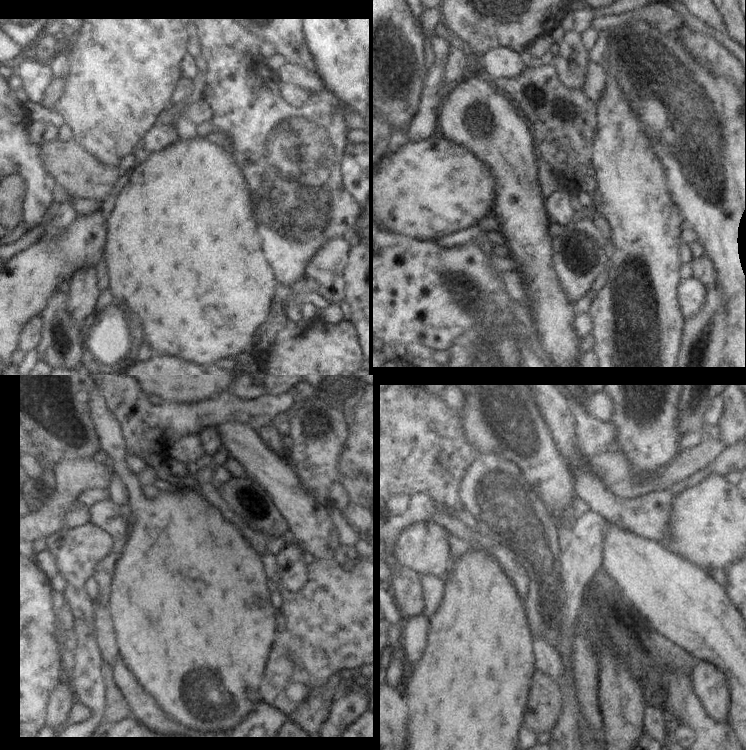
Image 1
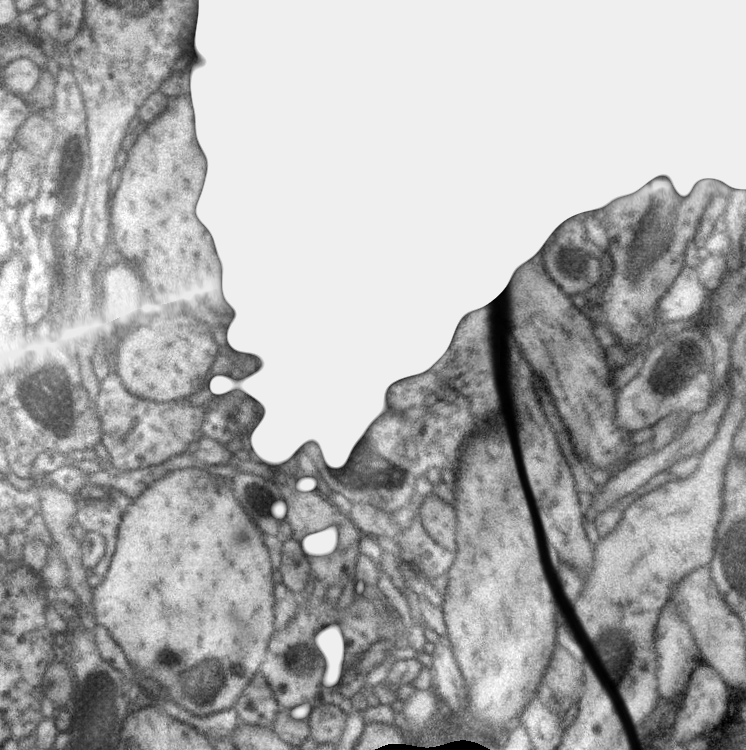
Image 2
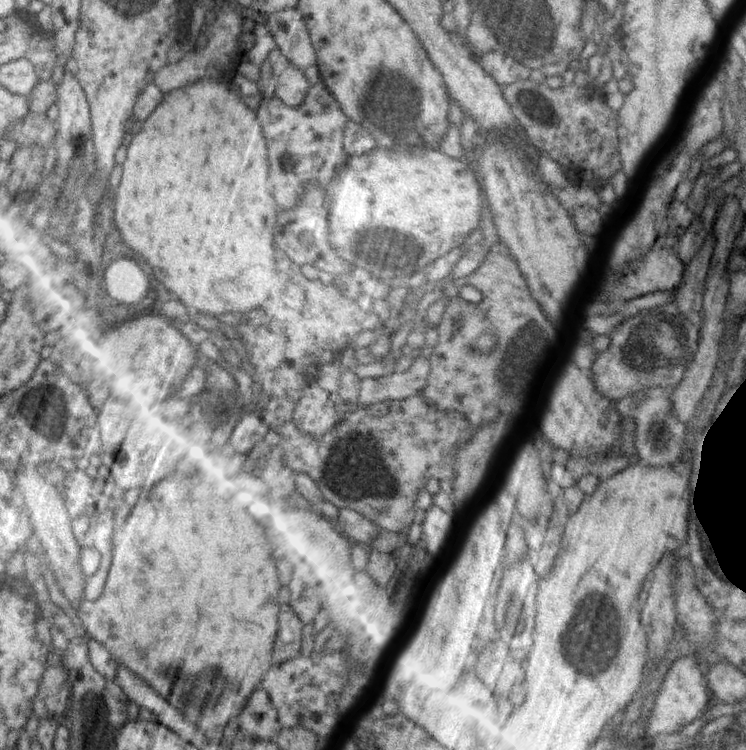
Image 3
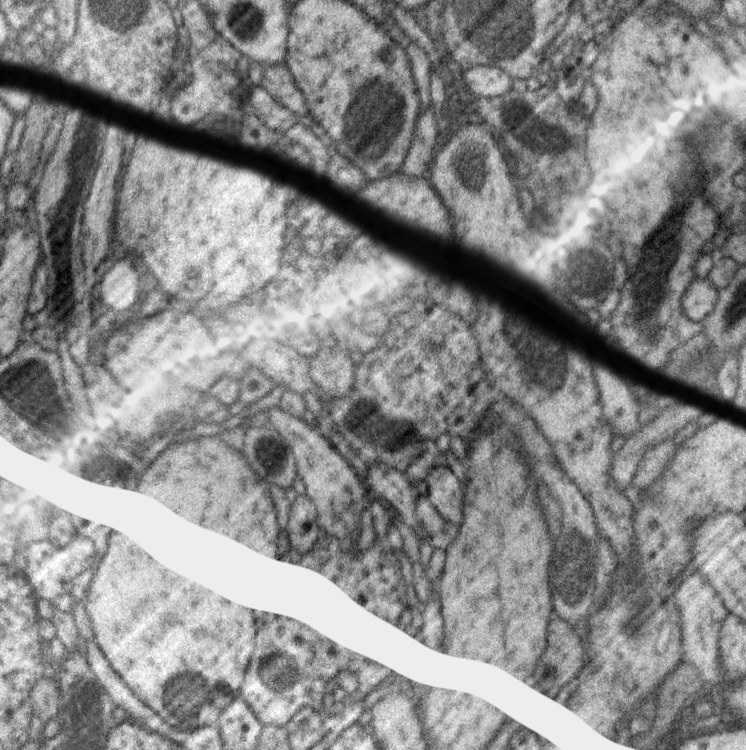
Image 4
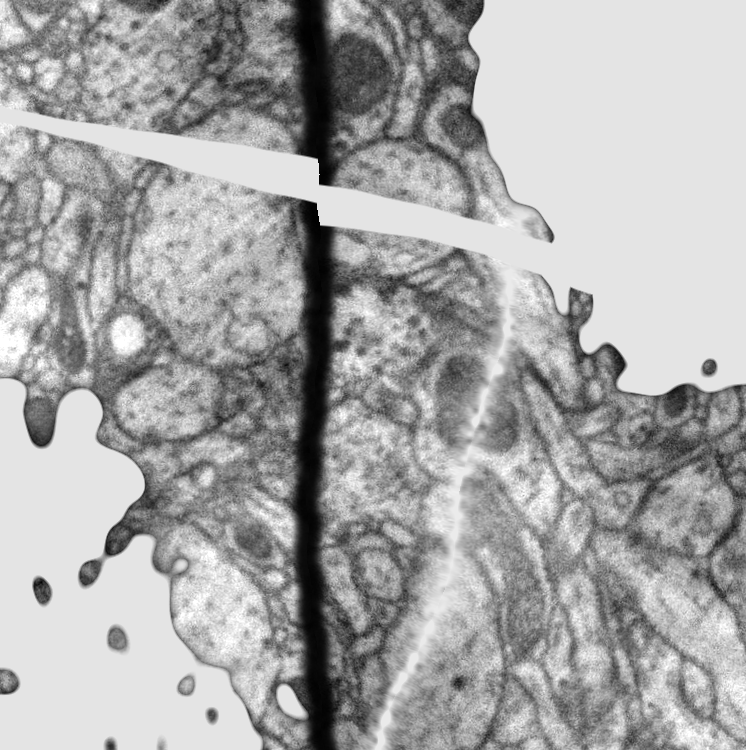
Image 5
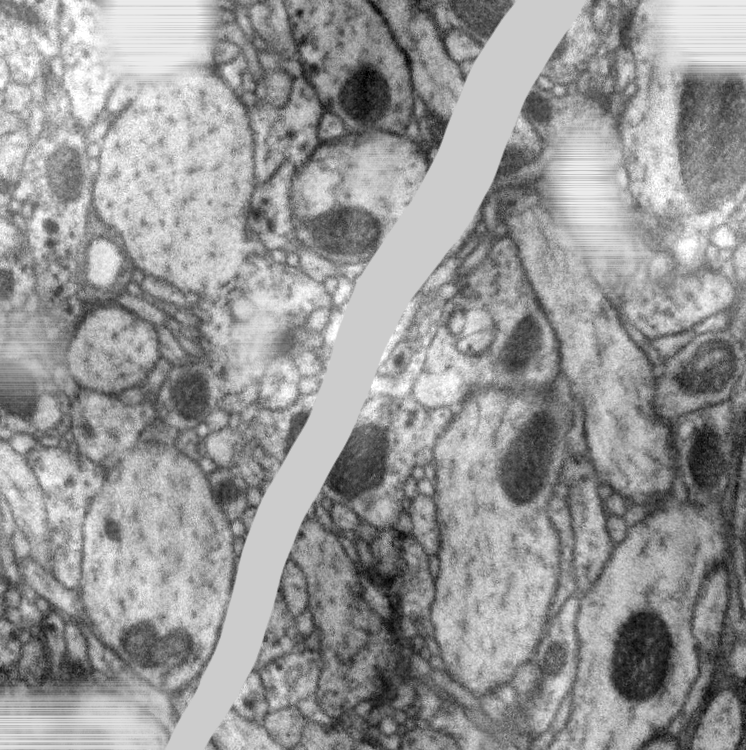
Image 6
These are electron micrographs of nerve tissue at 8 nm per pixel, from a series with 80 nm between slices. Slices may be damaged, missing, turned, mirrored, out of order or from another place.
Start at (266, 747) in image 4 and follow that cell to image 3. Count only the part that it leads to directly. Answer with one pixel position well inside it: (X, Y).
(298, 745)

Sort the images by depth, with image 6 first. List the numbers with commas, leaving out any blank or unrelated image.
6, 3, 2, 4, 5, 1

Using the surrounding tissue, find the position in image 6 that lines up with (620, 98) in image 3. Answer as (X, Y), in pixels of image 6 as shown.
(625, 101)

